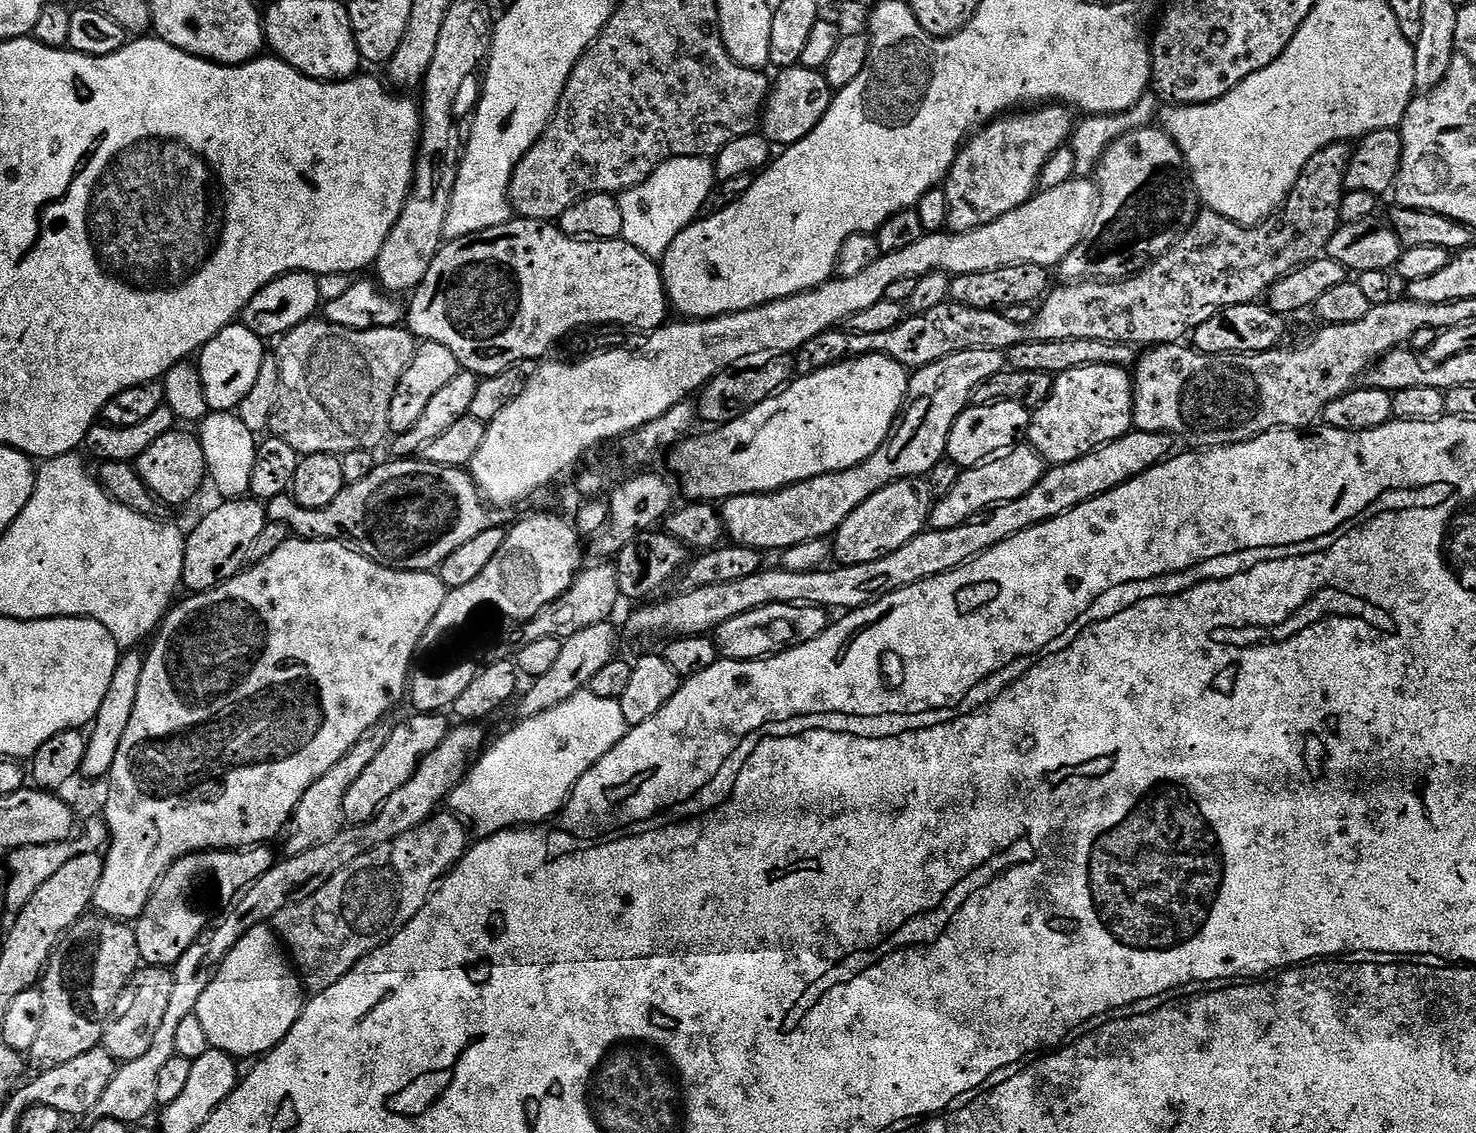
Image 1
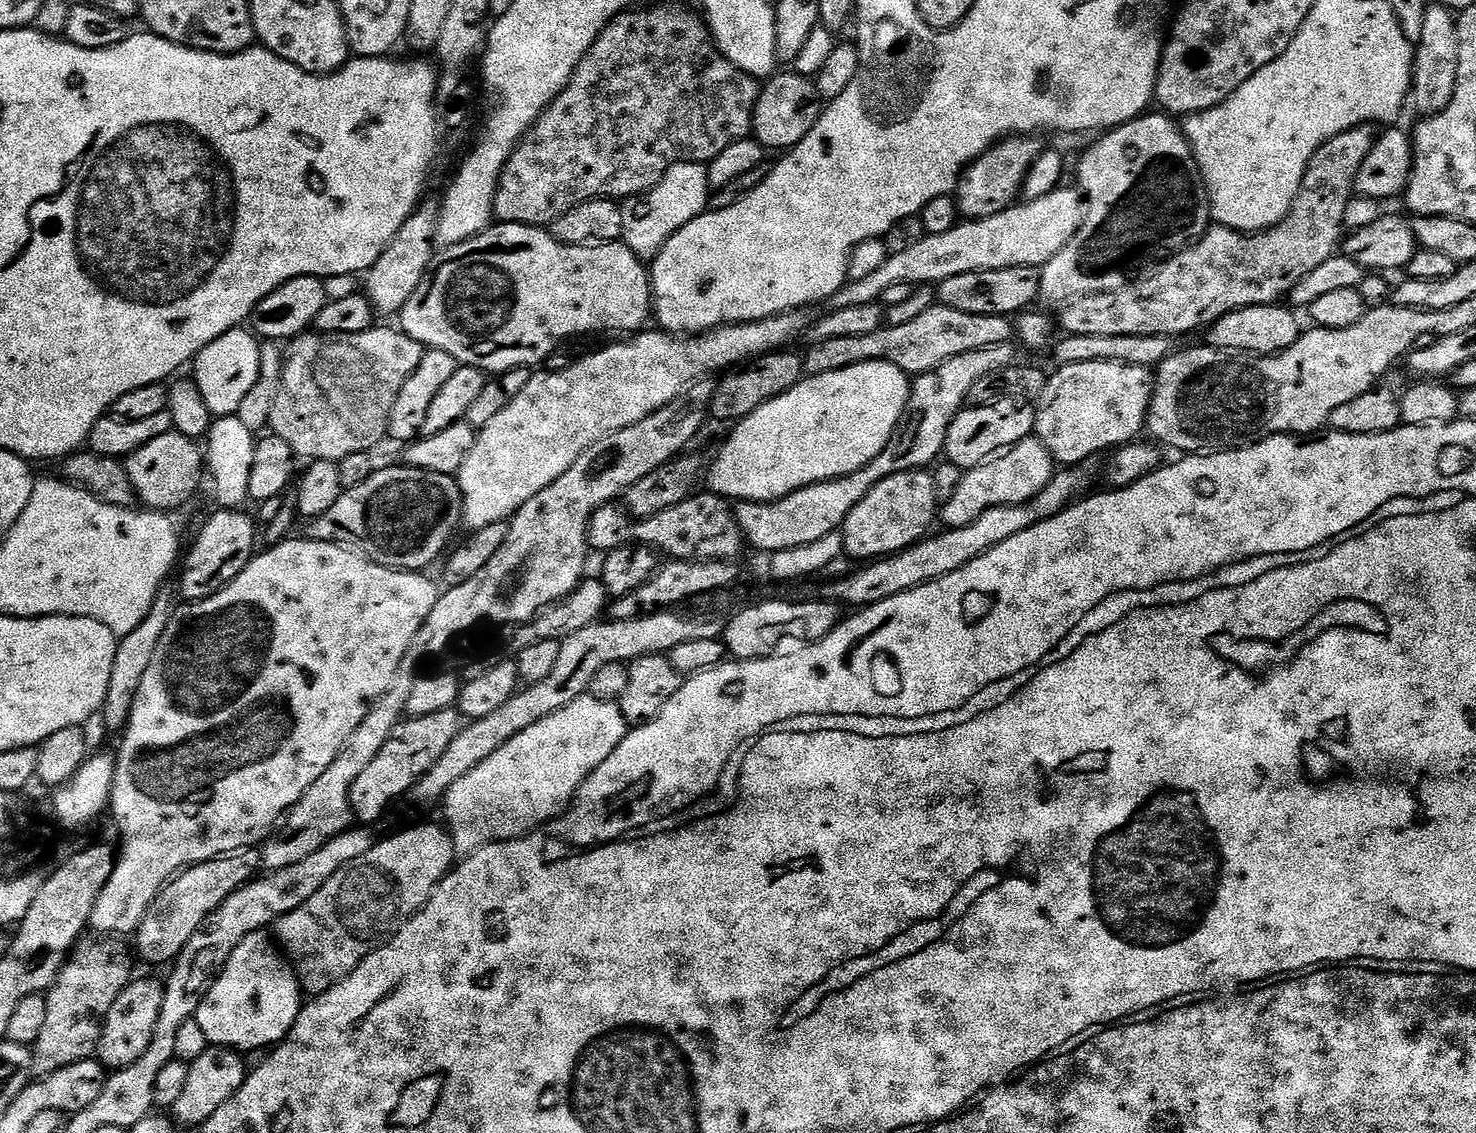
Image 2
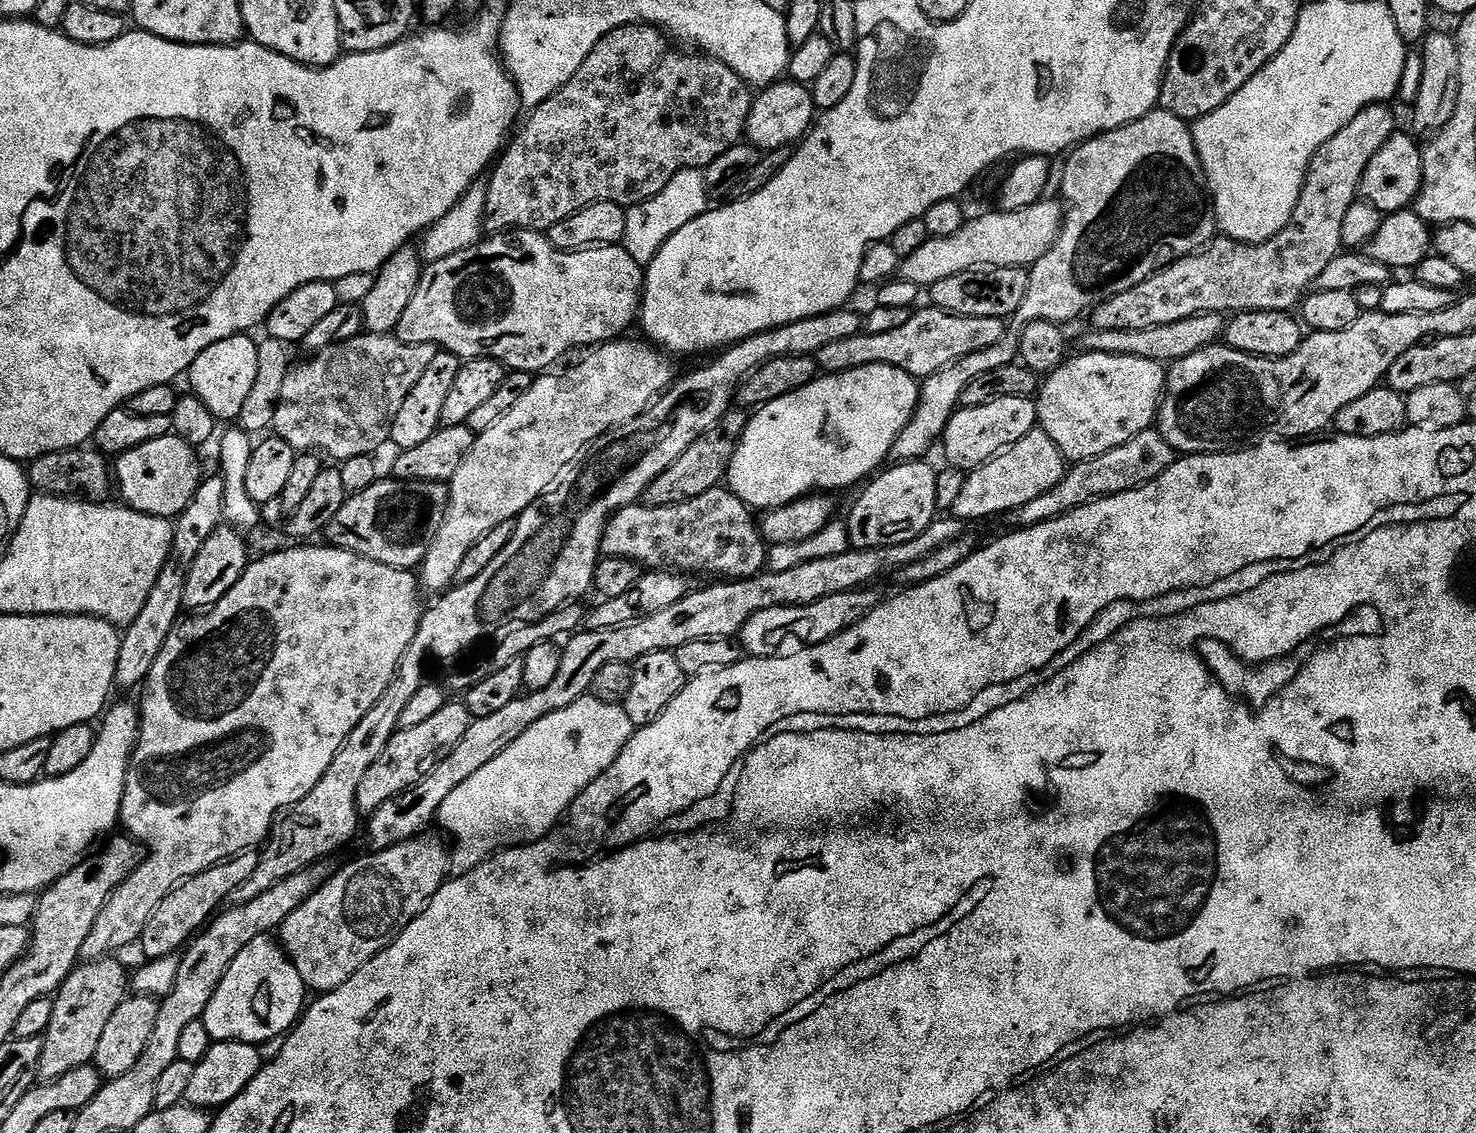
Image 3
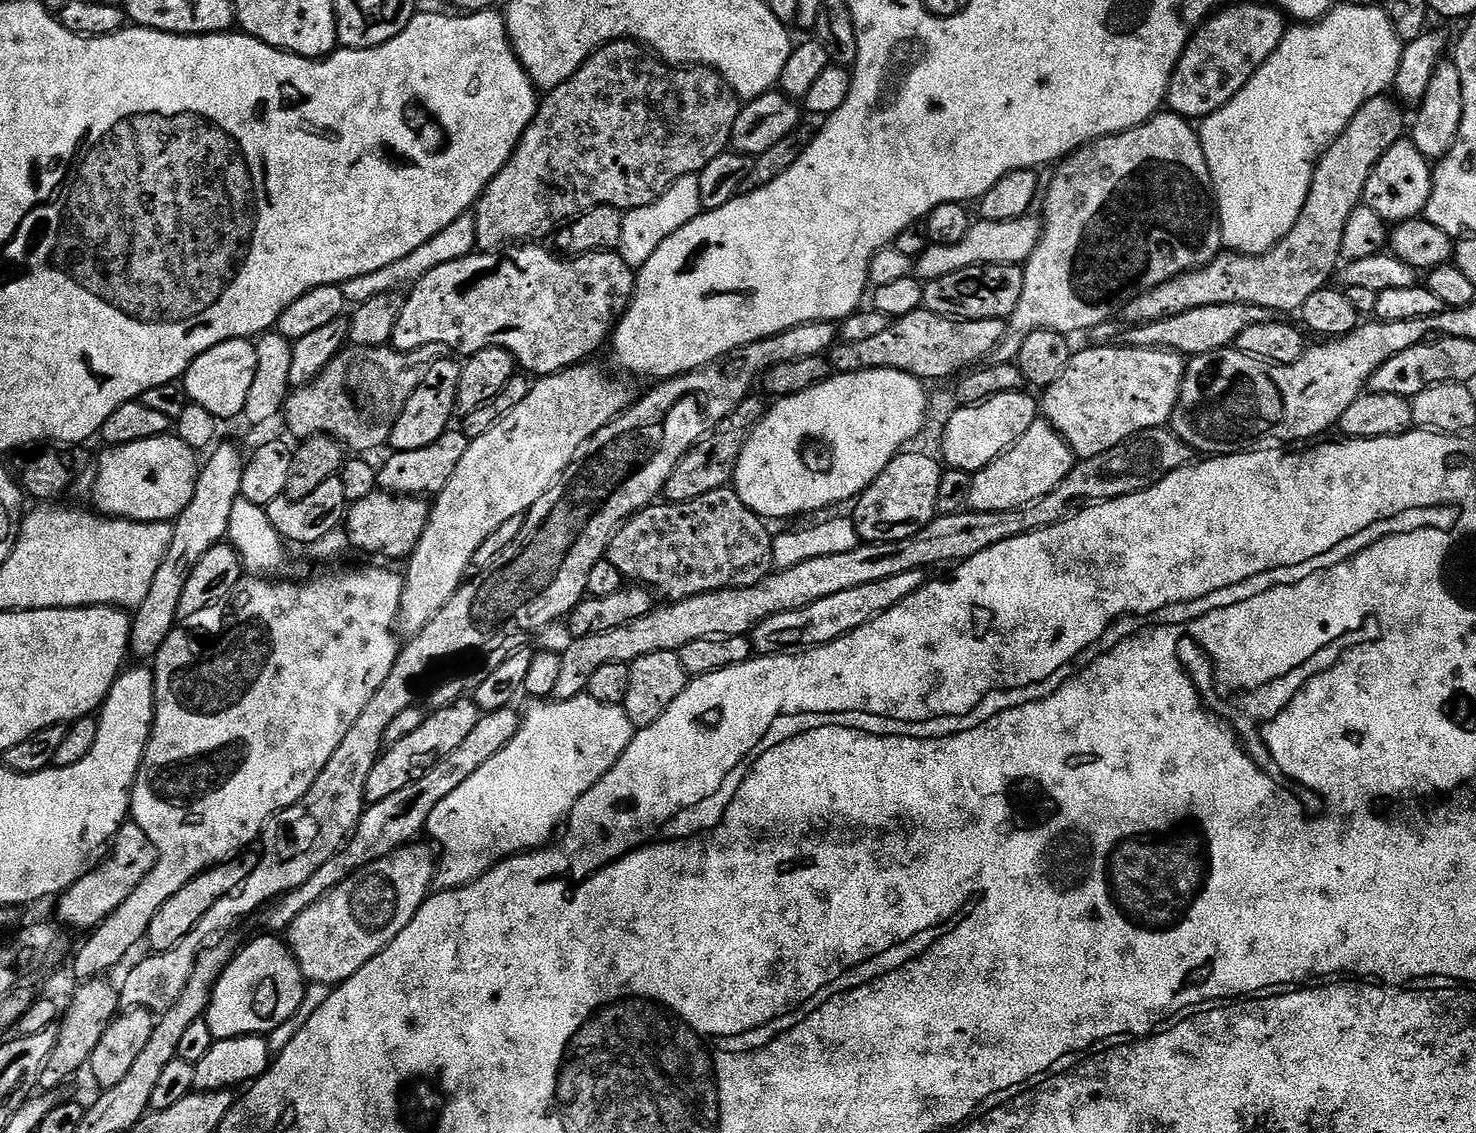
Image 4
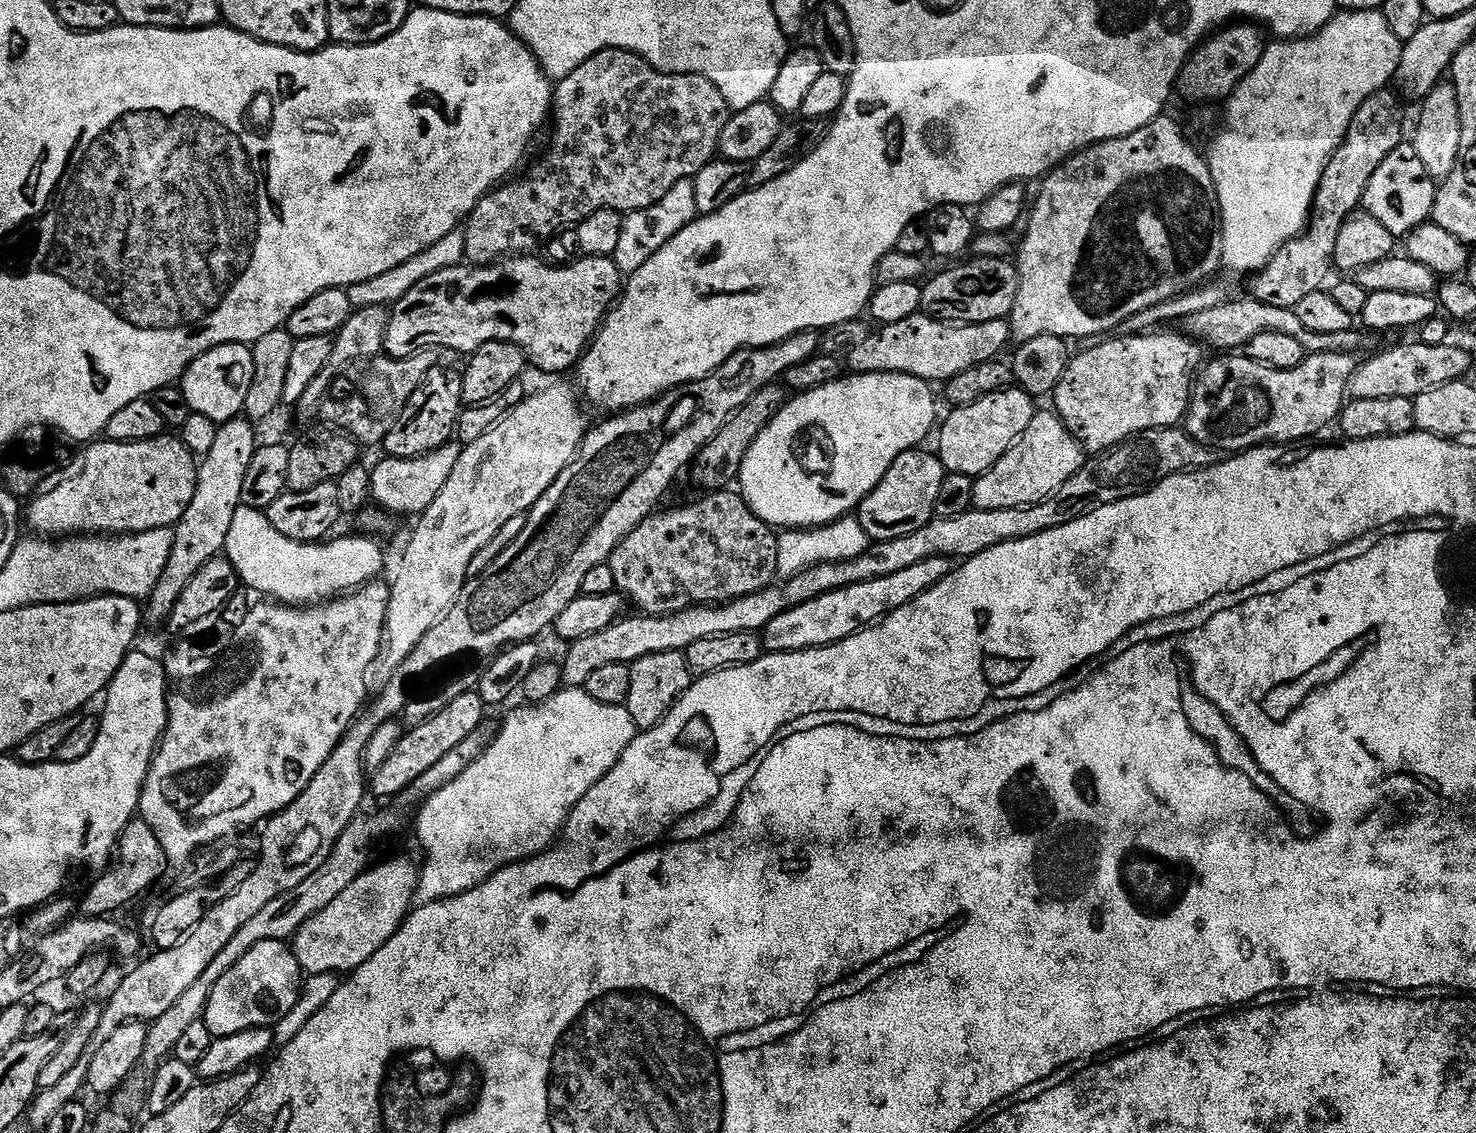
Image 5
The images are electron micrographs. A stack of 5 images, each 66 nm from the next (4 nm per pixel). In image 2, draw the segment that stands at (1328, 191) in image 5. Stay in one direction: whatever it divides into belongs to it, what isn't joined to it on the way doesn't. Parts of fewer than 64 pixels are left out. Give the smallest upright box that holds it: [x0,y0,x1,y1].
[1059,124,1377,338]

